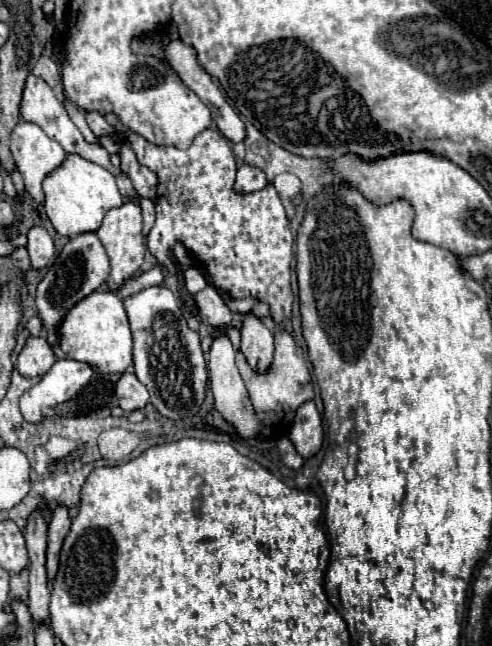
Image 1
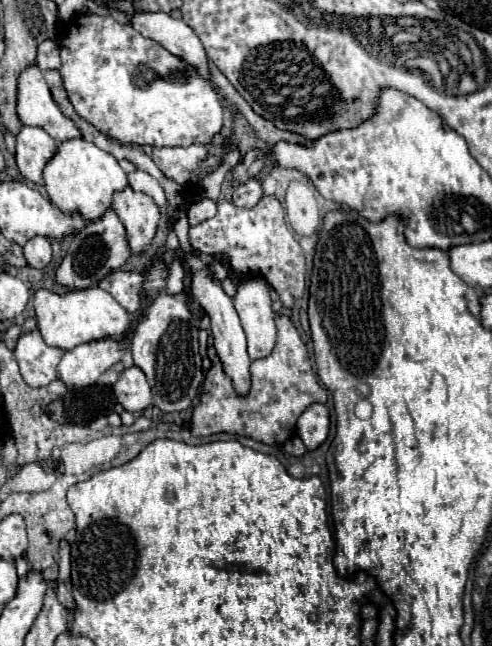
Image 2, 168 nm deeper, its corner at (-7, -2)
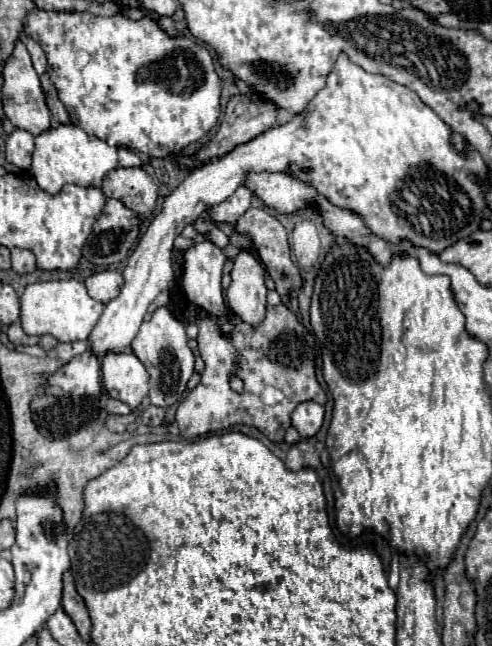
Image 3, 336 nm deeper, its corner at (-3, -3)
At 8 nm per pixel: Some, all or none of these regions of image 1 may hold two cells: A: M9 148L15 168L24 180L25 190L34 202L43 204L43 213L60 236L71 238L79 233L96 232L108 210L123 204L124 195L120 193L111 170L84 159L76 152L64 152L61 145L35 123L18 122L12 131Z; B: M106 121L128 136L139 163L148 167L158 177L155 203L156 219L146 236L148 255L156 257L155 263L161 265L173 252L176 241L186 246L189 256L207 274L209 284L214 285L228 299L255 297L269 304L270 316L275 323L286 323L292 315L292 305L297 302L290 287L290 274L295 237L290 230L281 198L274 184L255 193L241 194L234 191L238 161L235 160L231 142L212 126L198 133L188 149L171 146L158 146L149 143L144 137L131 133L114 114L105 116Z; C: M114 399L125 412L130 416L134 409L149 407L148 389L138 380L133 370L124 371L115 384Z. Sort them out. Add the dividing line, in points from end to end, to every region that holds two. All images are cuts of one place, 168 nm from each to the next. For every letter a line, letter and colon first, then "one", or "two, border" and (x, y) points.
A: two, border (66, 152), (59, 165), (50, 170), (41, 181), (44, 195), (43, 203)
B: one
C: one

